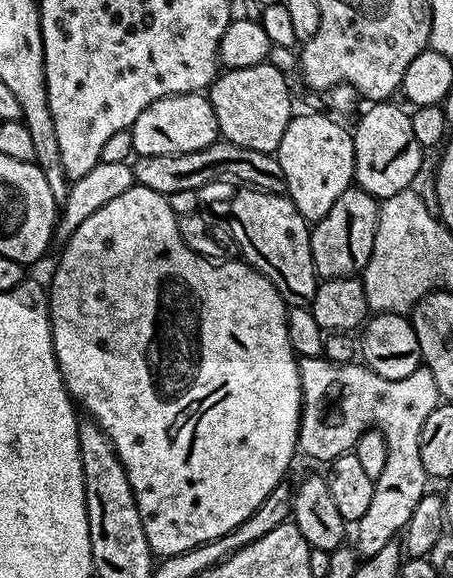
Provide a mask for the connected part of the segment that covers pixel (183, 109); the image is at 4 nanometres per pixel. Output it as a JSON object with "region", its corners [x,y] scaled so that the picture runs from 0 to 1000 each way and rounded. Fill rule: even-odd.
{"region":[[[453,163],[366,164],[353,175],[336,175],[296,218],[285,221],[296,253],[296,268],[362,272],[389,265],[424,265],[459,251],[483,246],[481,211],[461,170]]]}

